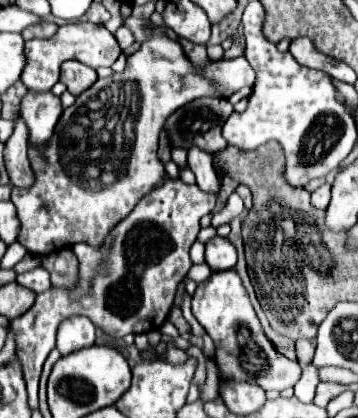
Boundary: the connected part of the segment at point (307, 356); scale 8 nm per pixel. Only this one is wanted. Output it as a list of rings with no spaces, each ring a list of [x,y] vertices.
[[[301,338],[297,340],[297,360],[301,366],[309,366],[315,352],[315,340],[313,338]]]

